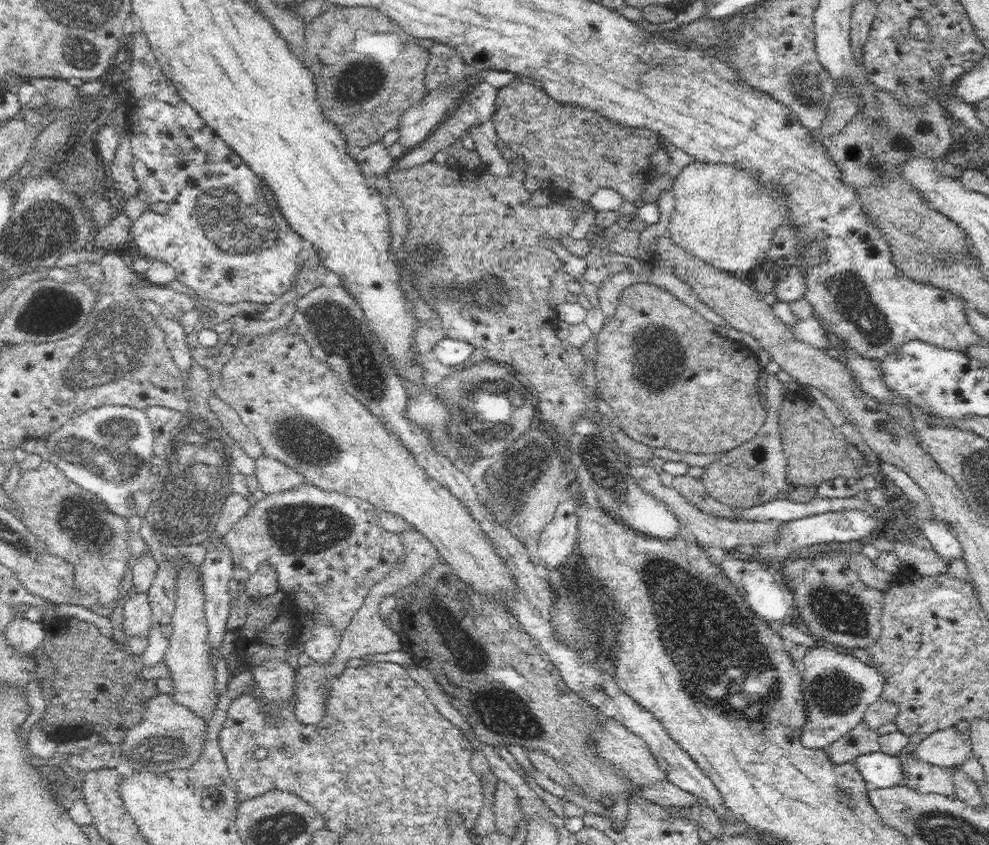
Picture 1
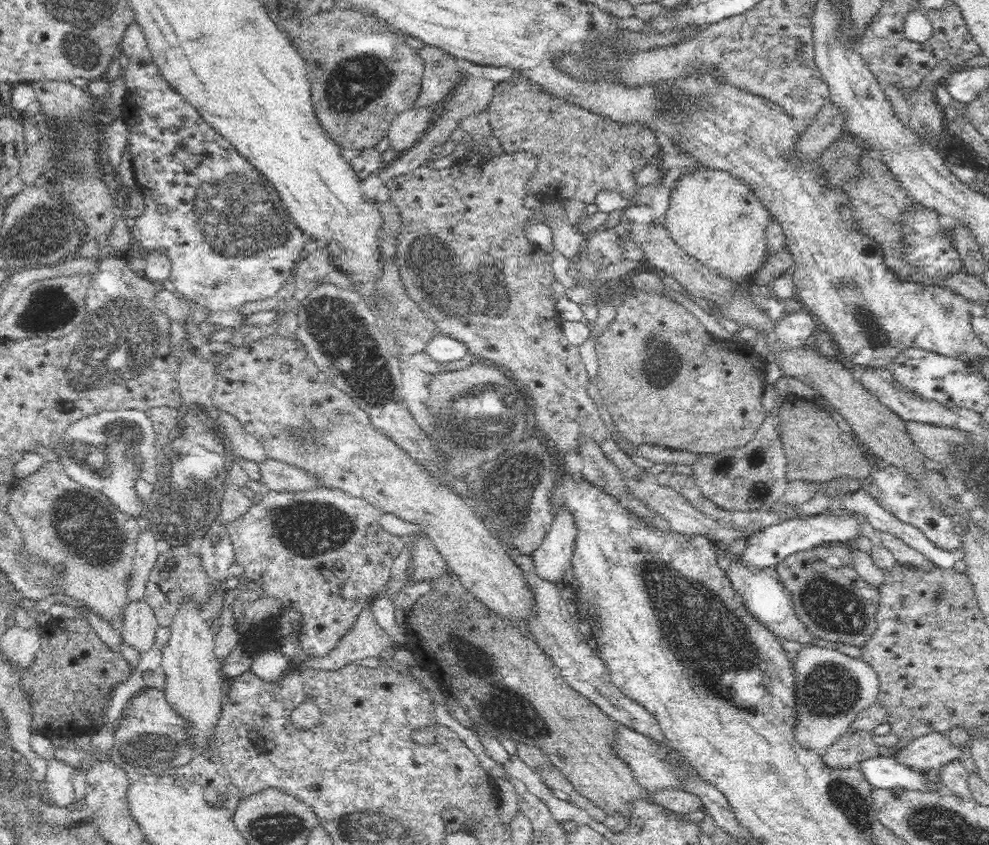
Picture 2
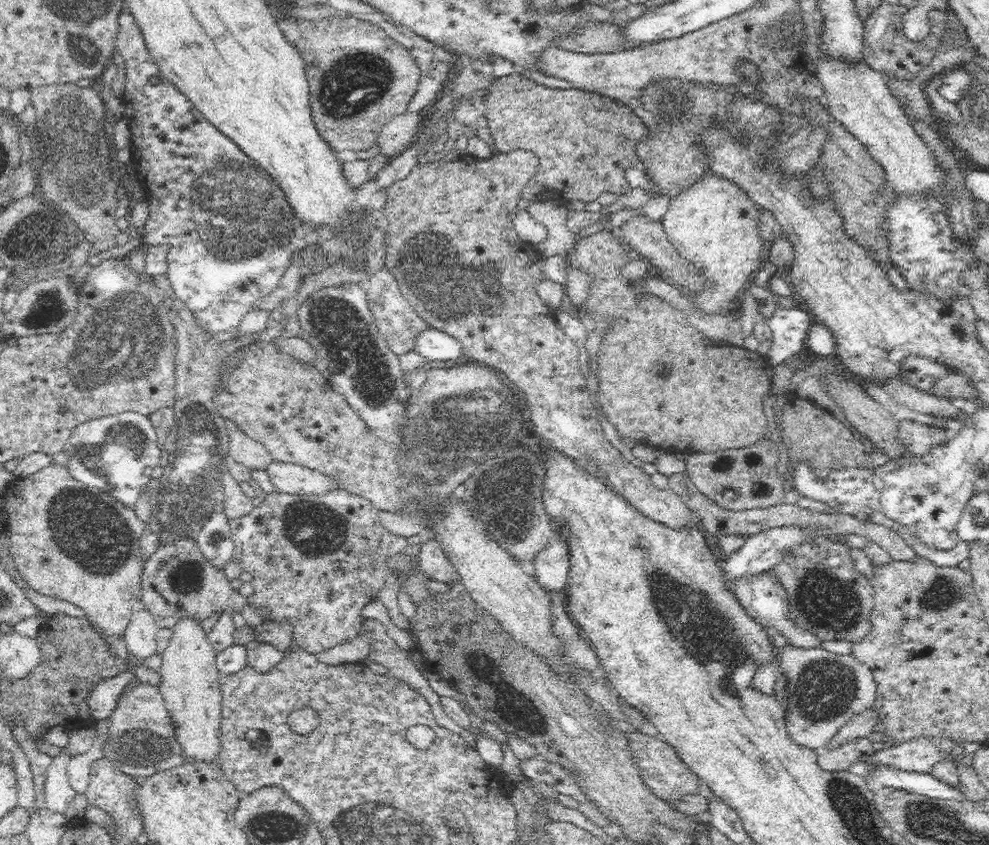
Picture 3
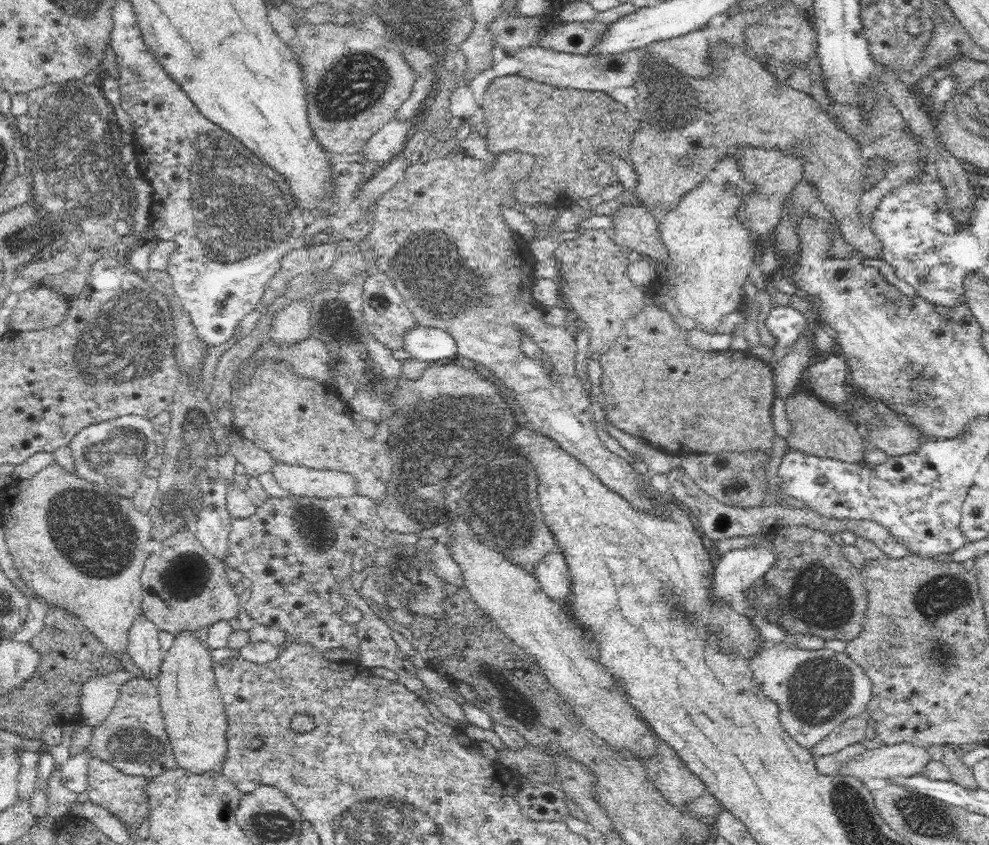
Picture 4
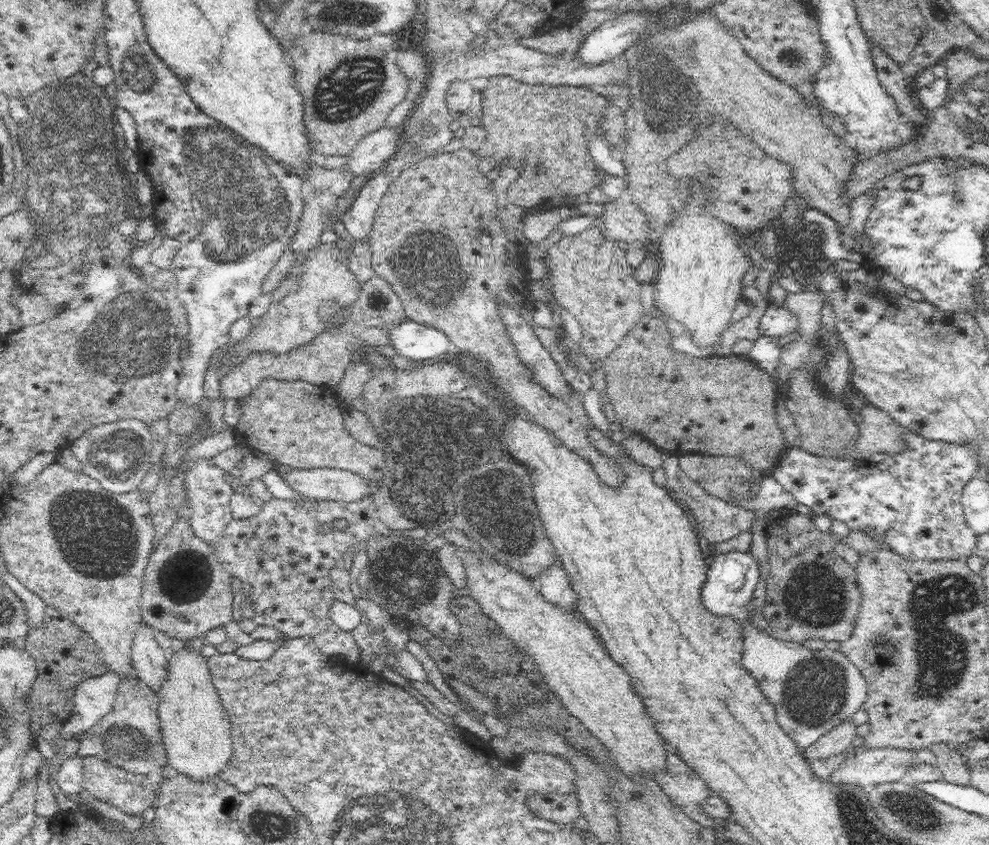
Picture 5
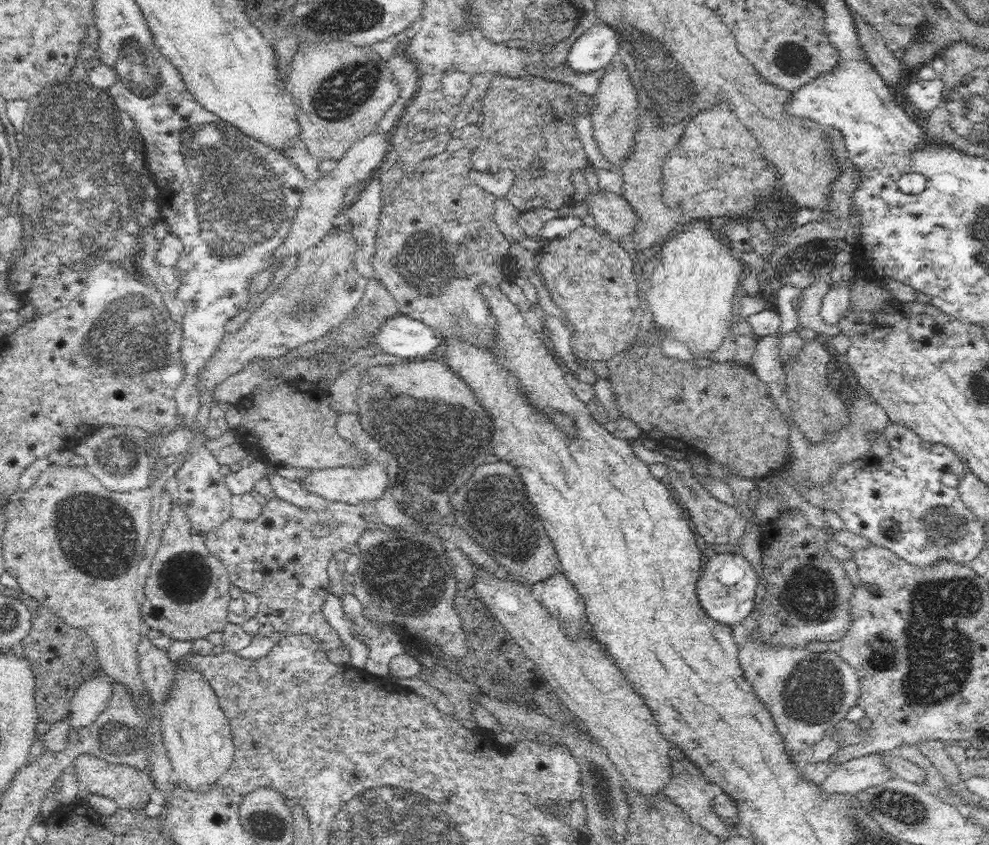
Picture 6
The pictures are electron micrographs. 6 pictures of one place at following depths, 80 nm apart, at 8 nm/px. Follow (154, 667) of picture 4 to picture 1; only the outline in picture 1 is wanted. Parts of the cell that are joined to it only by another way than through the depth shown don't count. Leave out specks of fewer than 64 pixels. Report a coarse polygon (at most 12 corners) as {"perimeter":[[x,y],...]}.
{"perimeter":[[130,590],[120,604],[124,635],[147,639],[154,622],[148,594]]}

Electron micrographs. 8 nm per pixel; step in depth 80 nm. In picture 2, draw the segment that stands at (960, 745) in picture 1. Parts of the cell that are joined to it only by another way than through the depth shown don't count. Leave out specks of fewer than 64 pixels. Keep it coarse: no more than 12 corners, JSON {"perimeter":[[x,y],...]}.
{"perimeter":[[930,732],[893,756],[904,766],[940,771],[960,758],[947,734]]}

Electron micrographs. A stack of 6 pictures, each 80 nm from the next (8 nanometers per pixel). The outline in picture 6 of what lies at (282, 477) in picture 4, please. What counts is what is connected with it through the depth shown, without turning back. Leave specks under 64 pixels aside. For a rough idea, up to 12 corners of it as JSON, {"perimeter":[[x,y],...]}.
{"perimeter":[[382,459],[363,467],[311,469],[309,492],[357,505],[388,486]]}

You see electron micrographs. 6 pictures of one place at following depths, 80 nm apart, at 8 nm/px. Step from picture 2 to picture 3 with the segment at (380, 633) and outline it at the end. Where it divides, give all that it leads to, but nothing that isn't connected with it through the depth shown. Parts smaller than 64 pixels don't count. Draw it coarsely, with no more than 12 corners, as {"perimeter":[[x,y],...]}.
{"perimeter":[[364,628],[315,655],[330,665],[364,661],[371,642]]}

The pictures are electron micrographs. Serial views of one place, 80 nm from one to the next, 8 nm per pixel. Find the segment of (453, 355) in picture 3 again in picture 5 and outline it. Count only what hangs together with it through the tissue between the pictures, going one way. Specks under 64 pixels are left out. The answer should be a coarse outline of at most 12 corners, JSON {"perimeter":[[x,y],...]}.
{"perimeter":[[410,319],[392,325],[398,355],[419,363],[441,360],[444,332]]}

